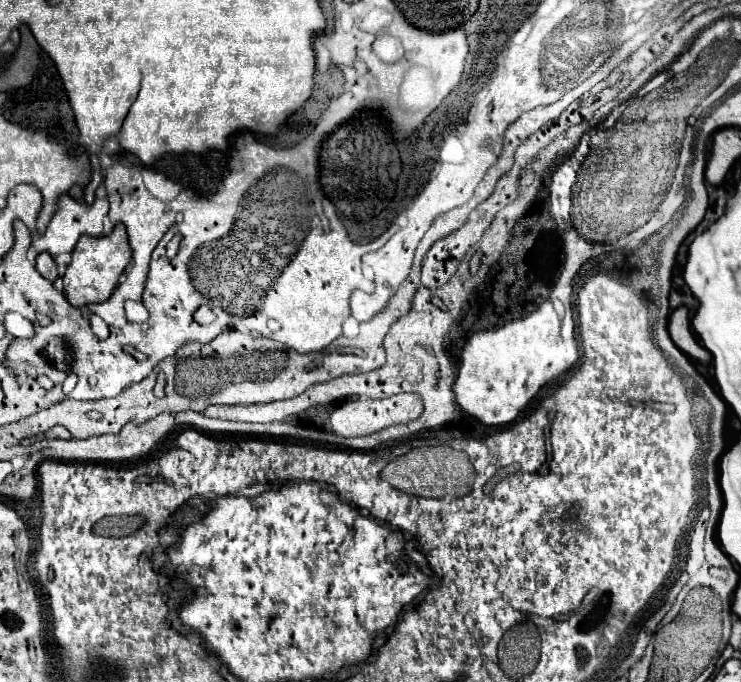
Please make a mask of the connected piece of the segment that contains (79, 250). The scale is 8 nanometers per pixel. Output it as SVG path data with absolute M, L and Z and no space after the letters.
M116 224L108 236L82 236L72 250L72 260L66 268L64 294L72 306L84 306L92 302L106 302L114 292L120 274L132 260L132 250L128 244L128 234L122 224Z

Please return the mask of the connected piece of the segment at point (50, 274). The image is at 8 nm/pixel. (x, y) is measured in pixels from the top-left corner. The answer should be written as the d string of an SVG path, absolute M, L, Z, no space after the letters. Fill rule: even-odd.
M48 252L38 254L38 258L36 258L36 270L38 270L46 280L50 280L50 282L54 282L54 280L58 278L56 262L54 262L54 258L52 258Z

